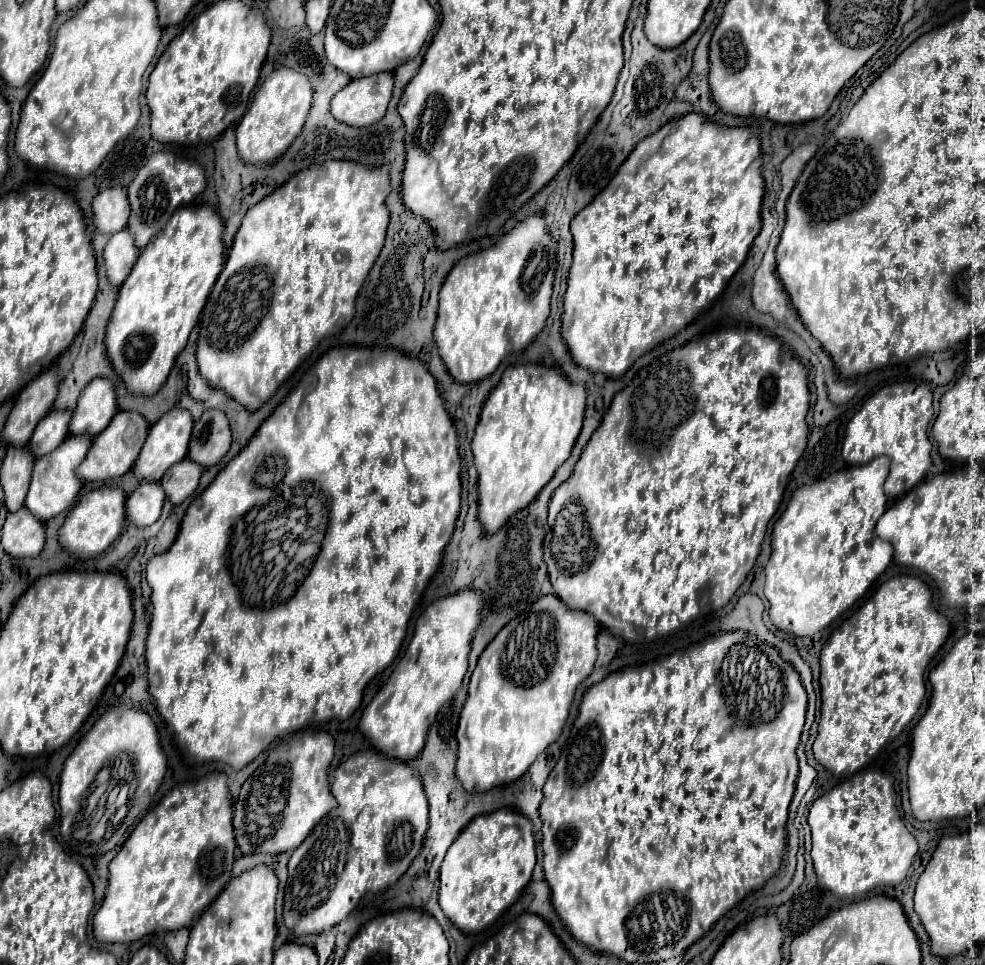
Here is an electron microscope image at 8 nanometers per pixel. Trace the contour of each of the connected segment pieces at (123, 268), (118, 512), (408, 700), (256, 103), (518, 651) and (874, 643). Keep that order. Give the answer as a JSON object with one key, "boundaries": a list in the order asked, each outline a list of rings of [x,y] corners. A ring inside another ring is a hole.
{"boundaries":[[[[121,230],[109,238],[103,252],[103,260],[111,286],[121,286],[125,282],[137,258],[139,258],[139,250],[129,230]]],[[[113,486],[91,490],[83,494],[81,500],[69,510],[63,526],[59,528],[59,544],[63,546],[63,550],[77,558],[91,558],[95,554],[105,552],[113,544],[113,540],[117,540],[117,536],[123,530],[123,522],[125,522],[123,490]]],[[[463,590],[463,592],[457,592],[457,594],[445,596],[441,602],[435,600],[417,618],[415,634],[413,634],[401,662],[393,670],[391,678],[383,684],[383,690],[379,690],[379,696],[375,696],[371,700],[371,704],[363,710],[363,716],[359,720],[359,730],[369,738],[369,742],[379,752],[383,752],[385,756],[389,756],[393,760],[401,760],[401,762],[409,762],[409,760],[419,756],[419,752],[425,746],[427,730],[433,724],[439,708],[447,700],[451,700],[455,696],[455,692],[461,688],[461,680],[467,672],[467,656],[469,656],[473,632],[475,632],[475,628],[481,620],[481,616],[479,616],[481,606],[483,606],[481,596],[475,590]]],[[[281,66],[265,78],[253,96],[247,112],[237,126],[237,152],[247,164],[273,164],[285,154],[285,148],[301,134],[307,112],[311,108],[313,88],[307,76],[301,72]]],[[[553,594],[539,598],[529,612],[501,628],[479,656],[459,718],[457,778],[467,792],[515,782],[559,738],[575,688],[591,674],[597,660],[597,632],[593,616],[569,610]]],[[[891,578],[827,640],[821,650],[821,722],[813,742],[819,764],[839,776],[853,776],[907,722],[925,698],[925,670],[949,634],[949,622],[931,606],[931,592],[919,578]]]]}

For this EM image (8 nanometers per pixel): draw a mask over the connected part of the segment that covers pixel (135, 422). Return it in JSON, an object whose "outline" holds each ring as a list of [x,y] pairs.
{"outline":[[[117,412],[111,420],[111,424],[93,438],[93,444],[85,456],[85,460],[77,468],[77,478],[83,482],[97,482],[97,480],[113,480],[123,476],[133,468],[133,462],[139,456],[141,446],[145,444],[149,424],[147,420],[137,412]]]}

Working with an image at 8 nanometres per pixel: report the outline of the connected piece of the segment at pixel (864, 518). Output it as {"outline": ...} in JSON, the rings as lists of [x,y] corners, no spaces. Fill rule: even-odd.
{"outline":[[[877,456],[863,466],[845,468],[825,480],[801,486],[793,492],[787,510],[775,522],[771,534],[773,552],[765,566],[765,596],[771,604],[769,618],[779,630],[795,636],[815,636],[837,620],[849,606],[853,606],[889,566],[893,548],[889,542],[875,536],[875,524],[887,504],[887,496],[883,492],[887,472],[889,460],[885,456]]]}

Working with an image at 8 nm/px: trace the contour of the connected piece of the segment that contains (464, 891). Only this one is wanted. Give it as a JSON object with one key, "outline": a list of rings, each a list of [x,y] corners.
{"outline":[[[511,808],[481,814],[457,836],[447,850],[439,876],[439,906],[465,934],[477,934],[493,924],[531,880],[535,866],[535,838],[531,820]]]}

